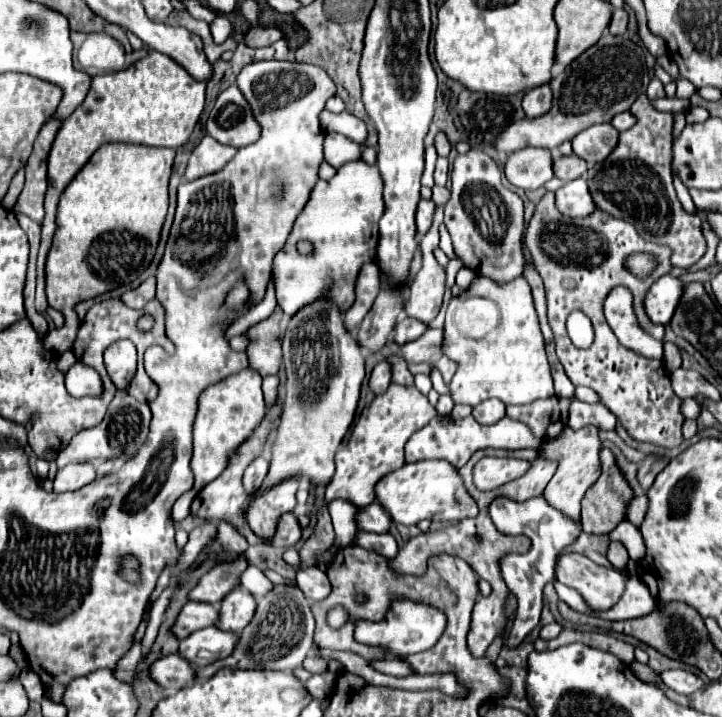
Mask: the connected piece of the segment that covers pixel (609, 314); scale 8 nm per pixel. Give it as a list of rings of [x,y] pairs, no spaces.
[[[618,285],[604,299],[604,315],[622,345],[634,349],[648,359],[662,359],[663,341],[652,339],[638,327],[633,309],[633,296],[626,287]]]

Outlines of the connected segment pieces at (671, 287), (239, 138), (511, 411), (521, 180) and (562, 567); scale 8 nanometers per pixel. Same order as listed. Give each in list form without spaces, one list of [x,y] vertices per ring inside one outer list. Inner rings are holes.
[[[662,275],[652,283],[644,297],[646,315],[652,323],[666,325],[674,313],[674,305],[678,305],[678,297],[682,295],[682,281],[672,275]]]
[[[228,87],[216,99],[206,121],[206,133],[222,145],[246,147],[258,139],[258,123],[238,87]]]
[[[564,397],[538,399],[530,405],[508,405],[506,415],[528,425],[538,439],[554,439],[562,433],[568,421],[570,401]]]
[[[526,147],[508,155],[504,163],[504,173],[514,187],[520,187],[524,191],[538,189],[554,177],[550,161],[552,153],[548,149]]]
[[[566,553],[558,559],[556,579],[572,589],[578,589],[592,611],[610,609],[624,593],[624,573],[592,563],[578,553]]]

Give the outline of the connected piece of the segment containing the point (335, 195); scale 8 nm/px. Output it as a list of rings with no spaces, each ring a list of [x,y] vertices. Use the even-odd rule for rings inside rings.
[[[362,159],[348,161],[338,167],[336,175],[328,181],[318,181],[310,193],[310,199],[298,215],[294,229],[286,245],[274,257],[276,299],[284,315],[294,315],[302,305],[328,295],[342,311],[354,301],[354,277],[366,261],[376,259],[378,245],[378,221],[382,217],[382,189],[384,181],[376,165],[368,165]],[[298,241],[310,241],[314,245],[312,255],[300,255],[296,251]]]

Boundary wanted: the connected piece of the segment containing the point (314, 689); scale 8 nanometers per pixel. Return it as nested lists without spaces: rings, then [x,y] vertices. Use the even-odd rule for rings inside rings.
[[[330,669],[322,671],[322,673],[316,673],[312,675],[308,681],[306,681],[306,691],[310,693],[310,697],[316,697],[316,699],[324,699],[330,695],[332,687],[334,687],[334,681],[336,681],[336,673],[332,673]]]

